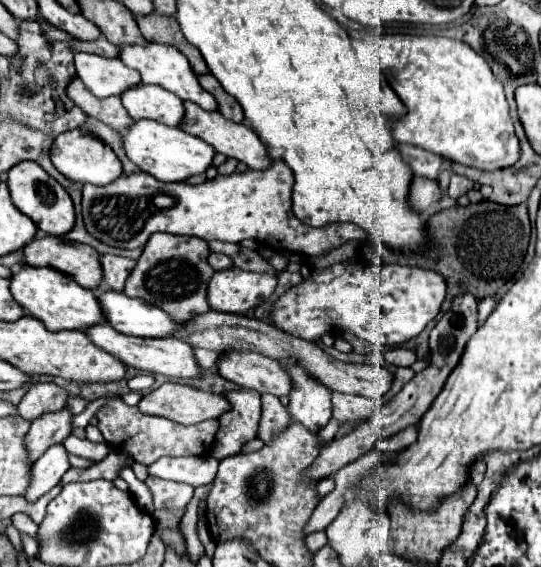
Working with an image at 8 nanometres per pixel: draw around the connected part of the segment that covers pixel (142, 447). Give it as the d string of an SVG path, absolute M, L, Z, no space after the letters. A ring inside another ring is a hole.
M121 398L109 400L97 412L97 418L99 418L99 430L105 442L109 442L113 448L127 450L135 458L135 462L145 464L145 466L153 464L161 456L205 456L219 430L219 420L215 418L195 424L195 426L183 426L167 418L141 414L137 406L127 406L121 402Z

